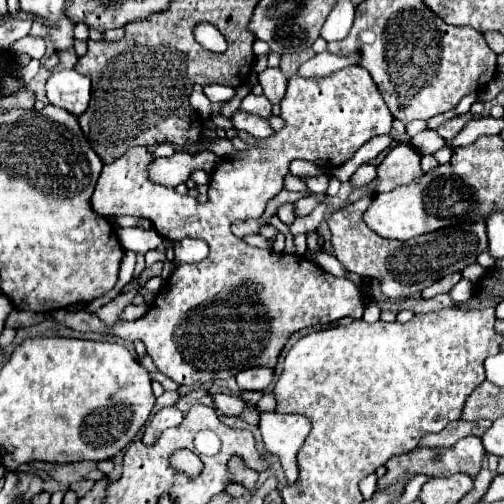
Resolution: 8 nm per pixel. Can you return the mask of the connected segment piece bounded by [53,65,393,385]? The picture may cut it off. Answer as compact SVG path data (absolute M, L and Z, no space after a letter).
M359 65L351 69L349 67L341 69L321 79L317 77L307 79L301 75L293 75L289 79L289 87L281 105L283 105L281 117L287 121L287 125L281 131L261 141L251 139L241 131L239 137L243 139L243 143L247 143L249 149L239 153L241 159L225 159L213 171L207 203L199 203L191 195L179 195L175 189L167 189L163 185L153 183L147 171L149 161L153 159L145 147L129 147L125 155L121 155L111 165L105 165L91 199L93 211L97 211L103 217L124 215L145 217L153 223L153 229L167 241L181 241L185 237L203 239L209 245L209 255L199 263L177 265L171 277L163 283L149 311L137 321L115 323L107 327L97 319L97 315L79 309L55 311L53 319L69 329L83 333L101 333L101 335L115 335L127 341L143 341L155 367L177 385L229 379L235 377L239 371L243 371L243 367L255 367L255 365L275 367L281 349L295 331L313 325L327 325L343 317L361 319L365 311L365 301L361 291L349 279L333 277L331 273L323 271L317 263L299 255L273 253L267 249L251 247L243 239L235 237L229 227L231 221L235 219L257 219L263 215L265 205L283 189L283 177L289 171L289 163L293 159L313 161L321 169L325 169L327 165L329 167L343 165L355 155L355 151L363 143L367 143L377 135L387 135L393 123L393 115L387 109L381 91L375 87L371 75Z

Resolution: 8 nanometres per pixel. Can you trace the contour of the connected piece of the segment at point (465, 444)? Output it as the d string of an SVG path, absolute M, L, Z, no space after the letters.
M463 437L459 443L455 443L453 447L447 447L447 449L415 447L413 451L403 453L403 455L395 455L395 457L391 457L391 461L385 463L387 473L385 473L385 477L381 477L377 481L377 489L383 491L397 481L413 479L415 475L427 475L427 477L441 477L443 475L443 477L449 477L453 473L465 473L469 477L475 477L481 469L483 457L485 457L485 451L483 451L483 445L481 445L479 437Z

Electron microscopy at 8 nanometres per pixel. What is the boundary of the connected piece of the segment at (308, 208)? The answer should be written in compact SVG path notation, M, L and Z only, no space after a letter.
M307 195L307 197L301 197L299 201L293 203L293 213L295 213L297 217L305 217L305 215L309 215L317 205L319 205L319 203L317 203L315 195Z

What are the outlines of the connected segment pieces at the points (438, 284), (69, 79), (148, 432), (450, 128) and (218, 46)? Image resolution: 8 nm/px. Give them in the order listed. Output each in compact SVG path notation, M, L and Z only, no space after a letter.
M451 273L451 275L447 275L447 277L443 277L443 279L439 279L439 281L435 281L431 287L427 287L427 289L423 289L421 291L421 297L433 297L433 295L439 295L439 293L449 293L449 289L457 283L461 279L461 273Z
M75 69L53 71L47 81L47 97L51 105L63 107L73 115L81 115L91 99L91 81Z
M165 407L153 417L153 421L145 429L145 435L143 435L141 441L145 445L153 445L165 429L177 427L177 425L181 425L181 421L183 421L183 415L181 415L181 411L177 407Z
M465 113L465 115L459 115L459 117L453 117L453 119L449 119L447 123L441 123L439 127L437 127L437 133L445 139L445 141L449 141L453 135L457 135L457 131L461 131L463 129L463 125L467 123L467 121L471 121L471 113Z
M211 25L195 27L195 39L199 39L199 44L206 49L216 53L223 53L227 49L223 35L219 35L219 31L215 31Z

